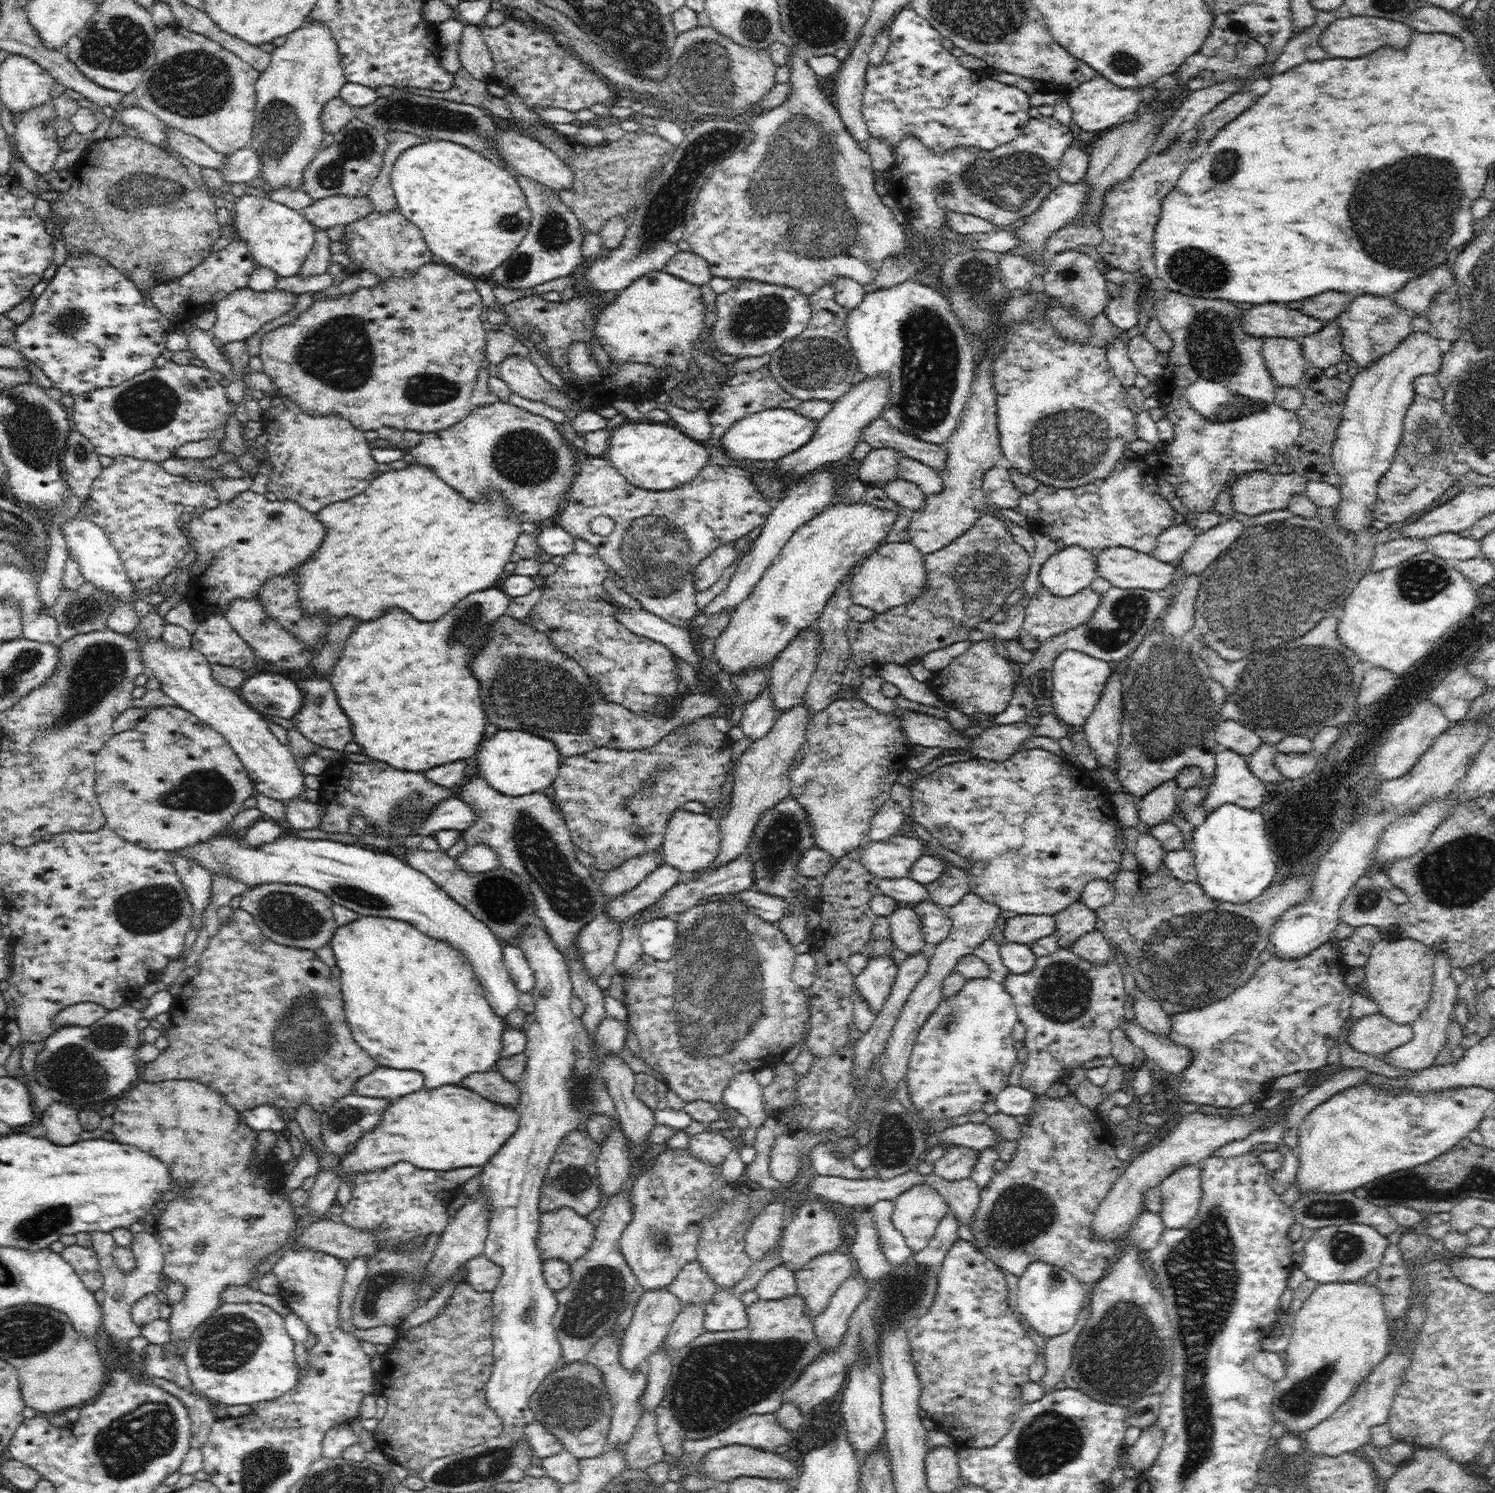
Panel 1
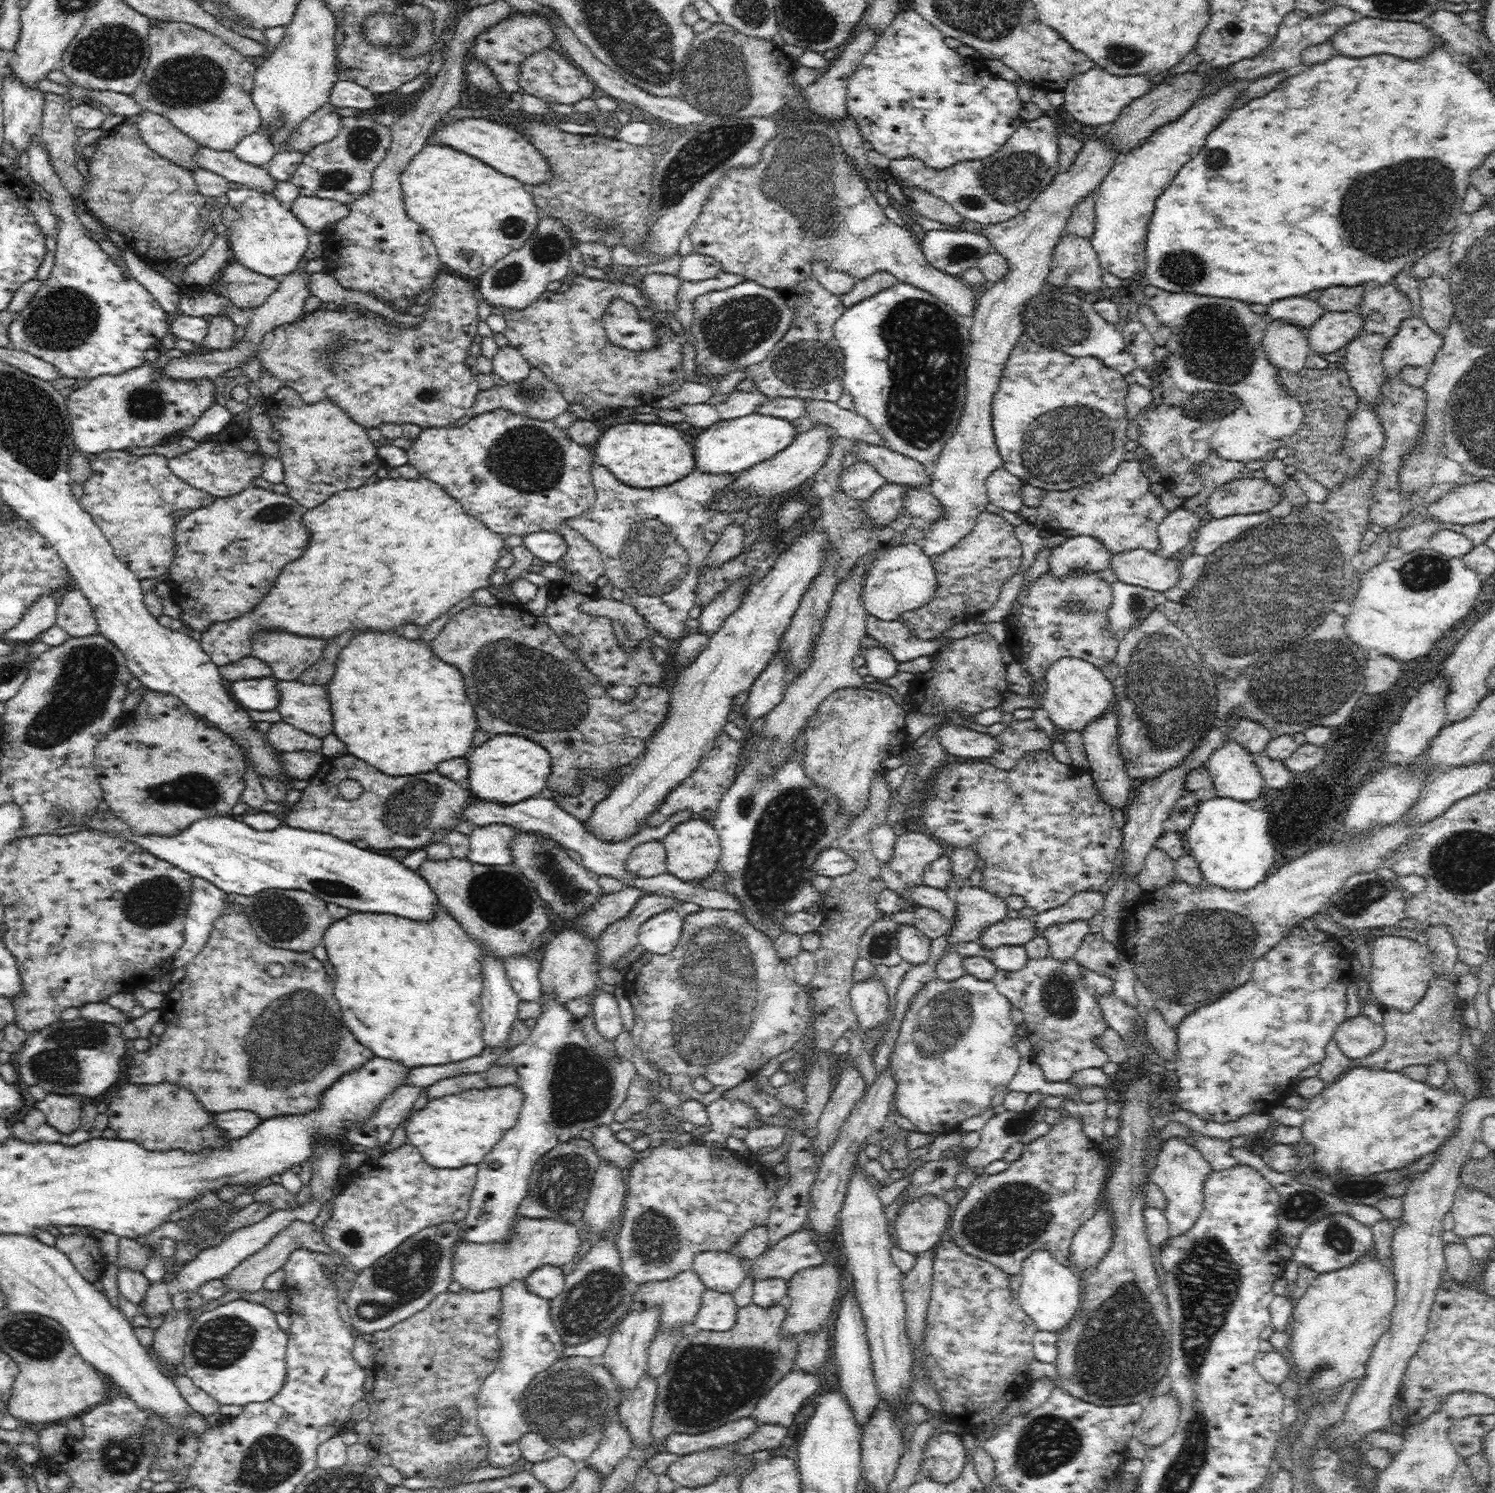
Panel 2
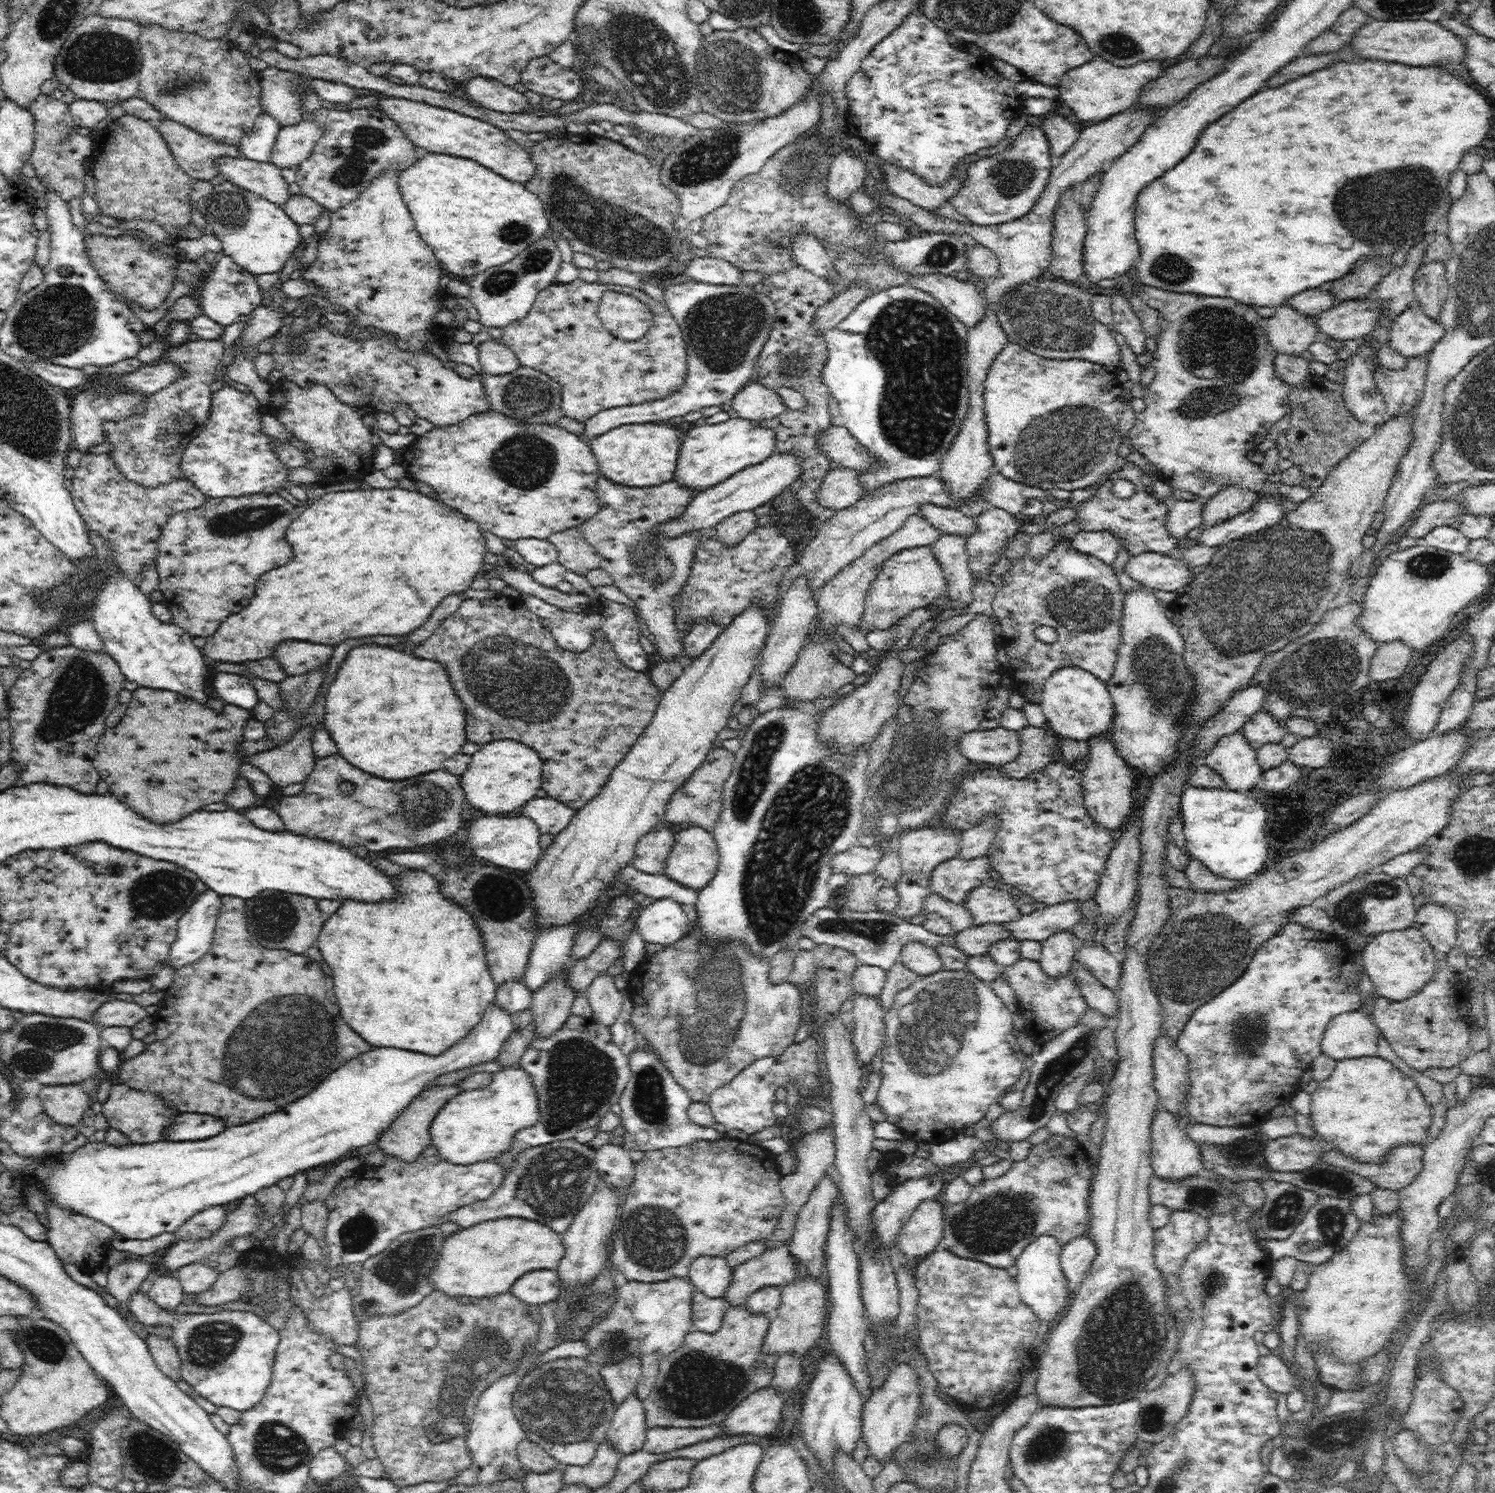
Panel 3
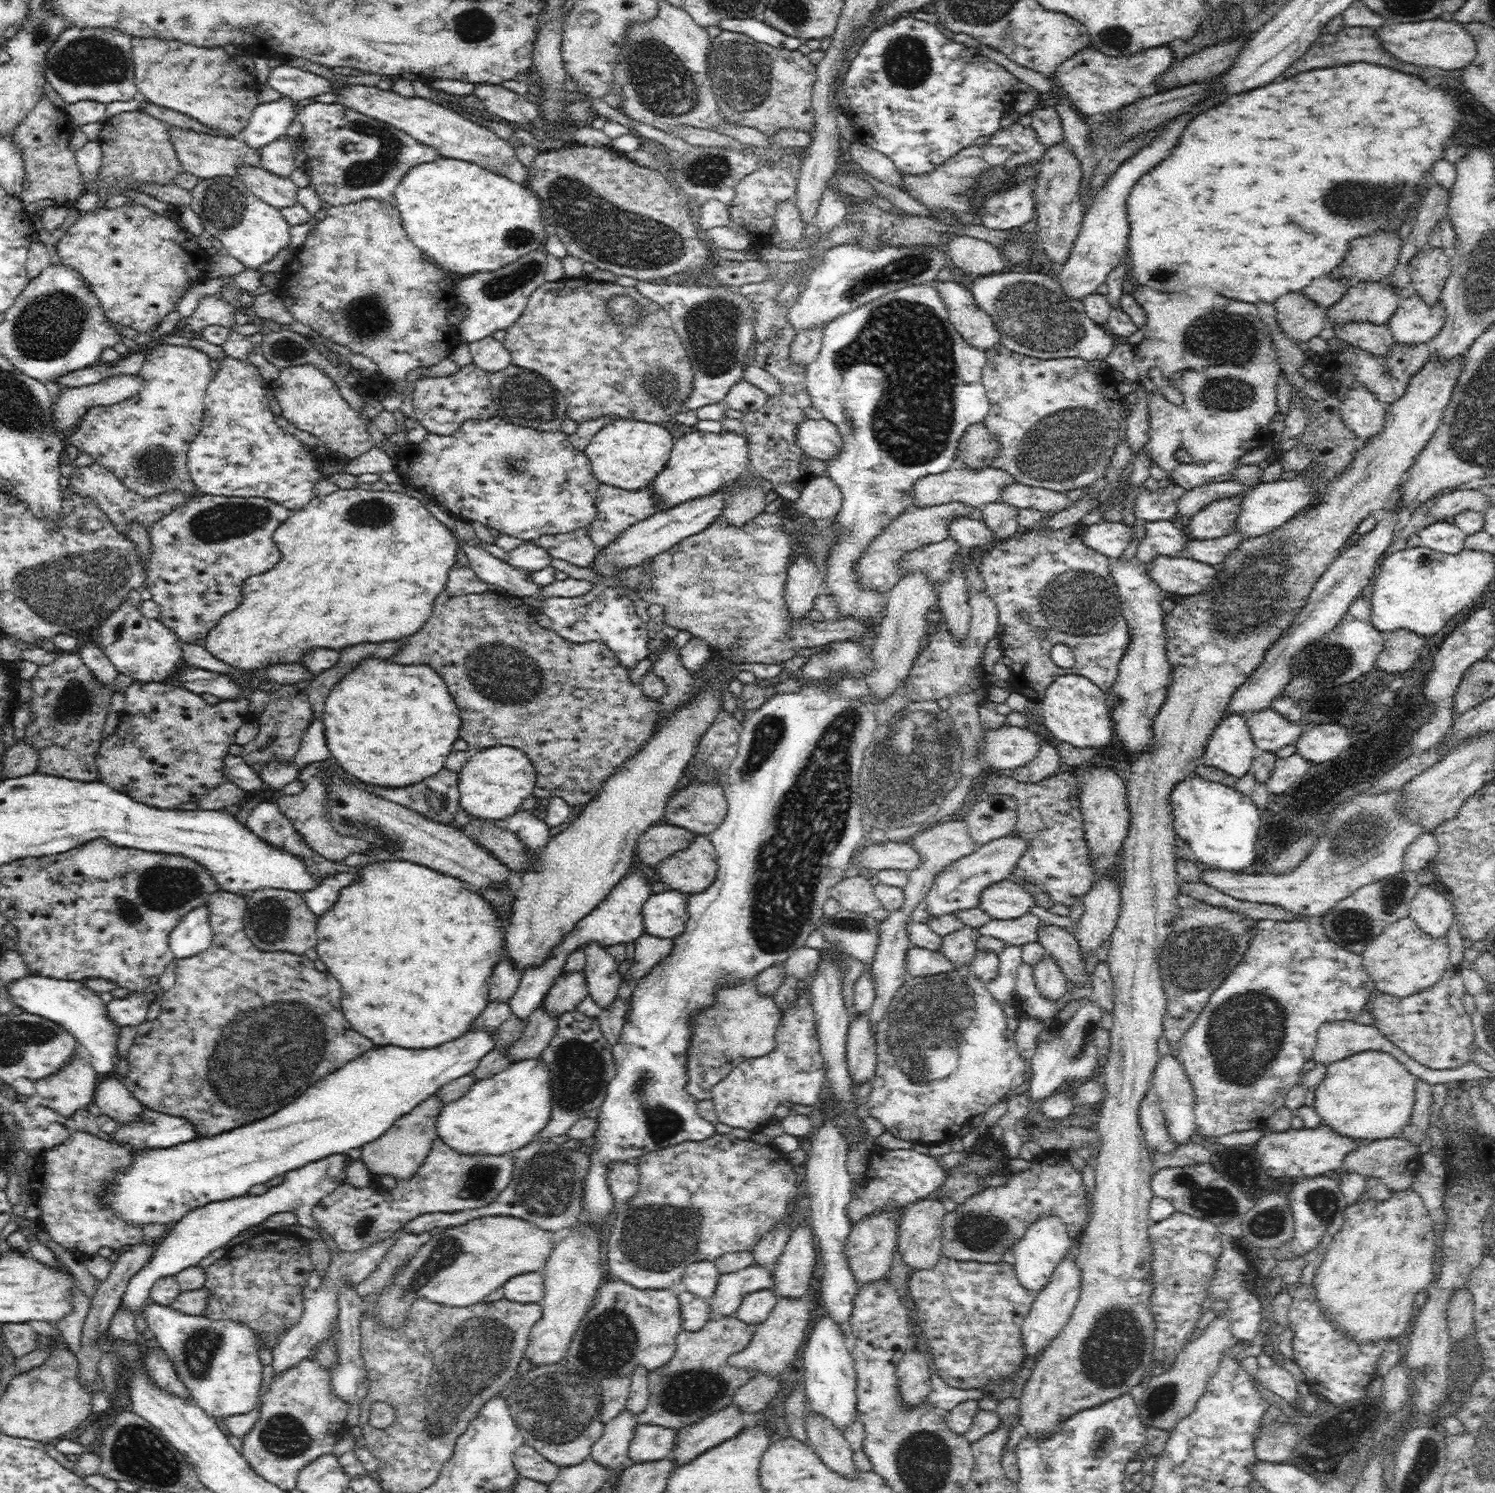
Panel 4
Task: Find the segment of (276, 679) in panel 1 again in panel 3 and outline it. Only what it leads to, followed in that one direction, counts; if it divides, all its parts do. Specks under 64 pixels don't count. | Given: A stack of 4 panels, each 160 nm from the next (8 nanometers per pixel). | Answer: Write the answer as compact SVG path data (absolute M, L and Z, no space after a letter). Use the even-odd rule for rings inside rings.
M218 672L212 683L212 693L227 704L253 709L259 702L256 689L248 679L234 673Z

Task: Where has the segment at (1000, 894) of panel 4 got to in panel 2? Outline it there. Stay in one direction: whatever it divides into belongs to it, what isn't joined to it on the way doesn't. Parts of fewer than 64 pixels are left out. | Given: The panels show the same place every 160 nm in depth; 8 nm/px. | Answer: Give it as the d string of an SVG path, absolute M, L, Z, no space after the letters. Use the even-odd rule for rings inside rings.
M963 887L953 894L956 902L956 922L951 926L949 944L980 941L982 932L992 924L1007 918L1006 901L982 888Z

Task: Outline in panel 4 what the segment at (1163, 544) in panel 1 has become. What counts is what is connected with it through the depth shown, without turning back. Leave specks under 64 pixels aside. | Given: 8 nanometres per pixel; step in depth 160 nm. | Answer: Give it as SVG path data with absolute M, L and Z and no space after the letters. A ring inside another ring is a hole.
M1229 479L1191 488L1178 500L1178 514L1192 519L1194 514L1208 504L1222 498L1230 498L1230 496L1242 497L1246 491L1249 490L1241 482Z

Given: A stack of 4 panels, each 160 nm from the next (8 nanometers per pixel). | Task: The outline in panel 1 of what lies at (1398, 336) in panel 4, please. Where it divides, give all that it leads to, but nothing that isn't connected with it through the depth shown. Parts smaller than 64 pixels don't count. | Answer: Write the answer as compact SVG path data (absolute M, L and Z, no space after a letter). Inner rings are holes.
M1412 332L1392 352L1380 355L1368 368L1359 369L1358 374L1351 380L1342 420L1337 429L1337 440L1331 449L1331 459L1340 479L1338 487L1341 500L1336 509L1336 519L1339 526L1354 534L1355 538L1358 532L1368 531L1370 520L1373 520L1371 507L1378 497L1378 480L1388 472L1394 460L1394 454L1401 442L1406 412L1414 403L1414 380L1426 374L1435 375L1440 371L1442 353L1438 342L1439 339L1433 332Z

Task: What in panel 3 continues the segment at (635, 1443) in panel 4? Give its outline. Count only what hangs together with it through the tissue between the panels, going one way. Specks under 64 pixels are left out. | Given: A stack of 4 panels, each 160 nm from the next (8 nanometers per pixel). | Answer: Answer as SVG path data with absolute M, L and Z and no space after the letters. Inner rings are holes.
M720 1425L702 1428L647 1427L643 1449L650 1453L667 1453L690 1444L706 1441L722 1434Z

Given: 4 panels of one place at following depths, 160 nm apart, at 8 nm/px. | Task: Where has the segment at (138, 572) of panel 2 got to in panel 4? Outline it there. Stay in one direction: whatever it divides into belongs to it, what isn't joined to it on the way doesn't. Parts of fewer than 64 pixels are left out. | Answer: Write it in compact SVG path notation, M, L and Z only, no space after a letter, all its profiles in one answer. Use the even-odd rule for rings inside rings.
M94 462L83 468L76 467L73 474L69 477L69 486L71 486L71 490L76 492L76 495L88 497L90 501L94 501L100 507L100 511L111 520L116 530L124 535L126 534L126 530L128 530L130 520L136 520L148 529L154 522L158 522L160 518L177 510L189 498L192 498L183 494L182 491L172 491L170 494L160 494L152 496L152 498L143 498L136 491L130 490L126 485L122 484L122 481L111 470Z

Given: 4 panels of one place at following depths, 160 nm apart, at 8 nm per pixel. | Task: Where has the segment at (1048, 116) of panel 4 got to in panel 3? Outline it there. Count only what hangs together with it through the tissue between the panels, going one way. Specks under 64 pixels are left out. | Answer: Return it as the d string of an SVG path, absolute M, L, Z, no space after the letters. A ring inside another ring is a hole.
M1060 115L1047 116L1040 125L1050 143L1051 164L1057 164L1068 149L1078 140L1079 132L1074 123Z

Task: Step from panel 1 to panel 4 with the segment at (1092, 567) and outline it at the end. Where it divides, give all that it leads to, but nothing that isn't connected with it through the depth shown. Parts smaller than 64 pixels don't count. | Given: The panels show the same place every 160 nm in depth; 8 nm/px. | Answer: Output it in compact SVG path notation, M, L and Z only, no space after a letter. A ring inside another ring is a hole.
M1102 519L1099 523L1088 525L1083 532L1086 546L1093 548L1109 559L1122 556L1134 538L1134 530L1125 523L1108 522Z

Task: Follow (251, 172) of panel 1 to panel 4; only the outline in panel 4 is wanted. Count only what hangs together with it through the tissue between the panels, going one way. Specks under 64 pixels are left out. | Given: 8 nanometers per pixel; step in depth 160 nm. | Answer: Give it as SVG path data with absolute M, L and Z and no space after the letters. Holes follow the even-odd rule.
M283 96L277 101L260 103L254 109L249 123L242 132L241 139L246 141L248 146L255 148L258 152L260 152L261 148L264 148L264 145L270 144L270 142L287 135L287 128L296 118L301 105L302 104L294 104L287 96Z

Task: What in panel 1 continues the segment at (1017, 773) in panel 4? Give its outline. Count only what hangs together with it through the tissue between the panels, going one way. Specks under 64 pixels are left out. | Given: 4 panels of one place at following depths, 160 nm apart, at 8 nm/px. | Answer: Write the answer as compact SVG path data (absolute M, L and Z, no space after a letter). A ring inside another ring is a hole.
M1025 720L987 727L980 735L972 738L969 746L971 756L996 762L1003 761L1022 747L1024 740L1035 736L1033 730Z

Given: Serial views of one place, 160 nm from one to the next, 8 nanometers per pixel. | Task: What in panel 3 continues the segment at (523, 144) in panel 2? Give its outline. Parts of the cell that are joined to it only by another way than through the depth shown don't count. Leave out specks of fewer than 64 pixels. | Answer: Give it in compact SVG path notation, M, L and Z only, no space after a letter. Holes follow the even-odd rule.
M375 95L369 101L394 120L422 153L434 152L474 160L514 182L526 183L534 177L536 166L531 160L528 149L514 141L505 130L493 124L459 112L405 98Z

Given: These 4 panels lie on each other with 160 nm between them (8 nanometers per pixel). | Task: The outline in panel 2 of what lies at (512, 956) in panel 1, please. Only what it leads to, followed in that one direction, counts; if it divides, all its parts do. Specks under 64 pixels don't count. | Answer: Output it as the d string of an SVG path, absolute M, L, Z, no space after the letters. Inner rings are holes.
M514 955L505 960L506 977L520 1001L541 1000L540 968L541 962L528 955Z

